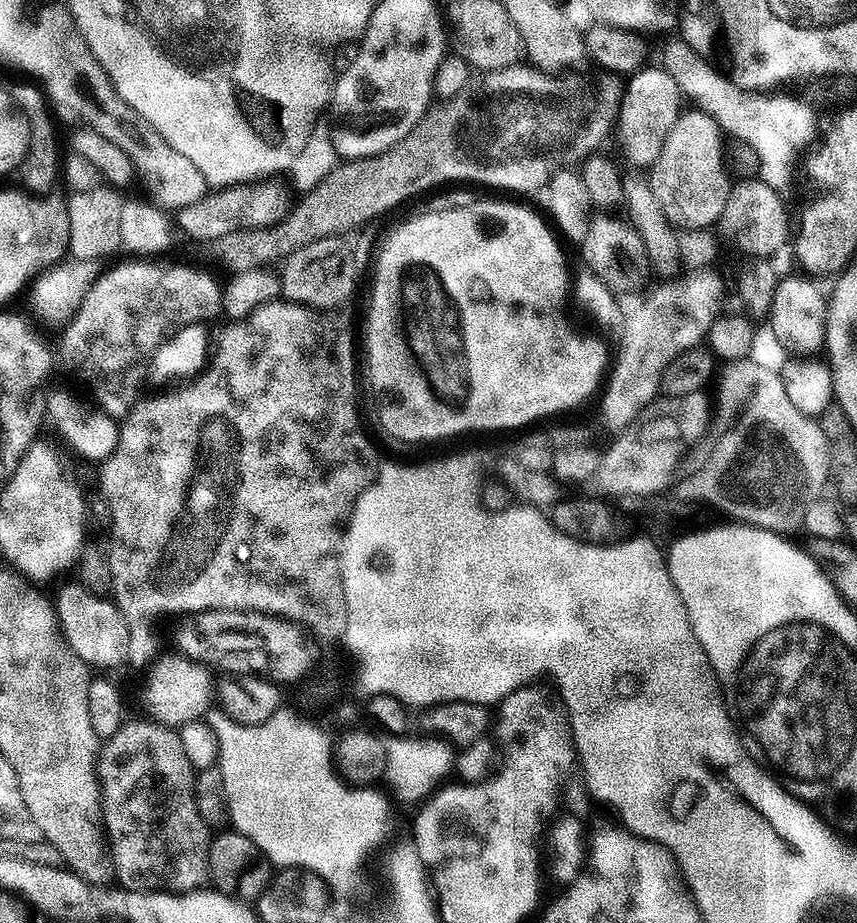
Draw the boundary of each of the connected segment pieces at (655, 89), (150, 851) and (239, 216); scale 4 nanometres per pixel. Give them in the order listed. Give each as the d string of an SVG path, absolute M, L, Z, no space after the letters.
M648 67L639 69L629 77L616 127L616 135L618 134L618 140L622 144L625 158L644 168L649 167L661 153L665 136L679 116L682 106L682 97L674 78L670 78L668 72L661 67Z
M147 718L140 720L129 719L121 724L114 735L107 737L99 745L96 758L96 779L100 787L100 811L102 823L106 833L108 855L112 858L112 871L115 879L120 880L119 887L130 892L185 892L199 889L209 883L208 851L212 845L208 823L198 814L196 805L196 772L190 758L186 758L186 750L182 750L182 738L175 728L168 728L165 724L157 724Z
M275 178L249 180L246 184L232 184L228 188L209 191L201 200L175 213L174 220L192 240L211 242L220 240L222 234L234 234L244 228L269 228L274 226L294 203L288 193L289 185Z

